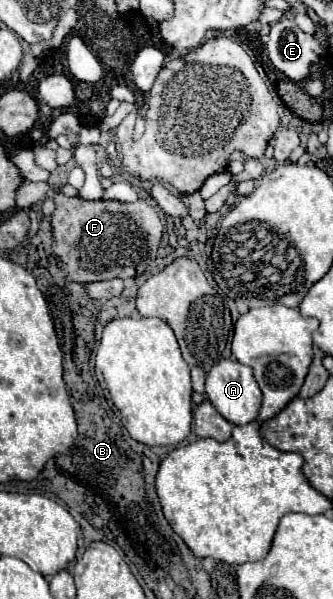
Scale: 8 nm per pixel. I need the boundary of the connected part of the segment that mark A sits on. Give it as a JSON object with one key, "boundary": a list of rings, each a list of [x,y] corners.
{"boundary":[[[220,359],[206,375],[206,397],[218,409],[218,413],[234,425],[246,425],[258,417],[262,391],[252,375],[248,365],[238,363],[236,359]]]}

